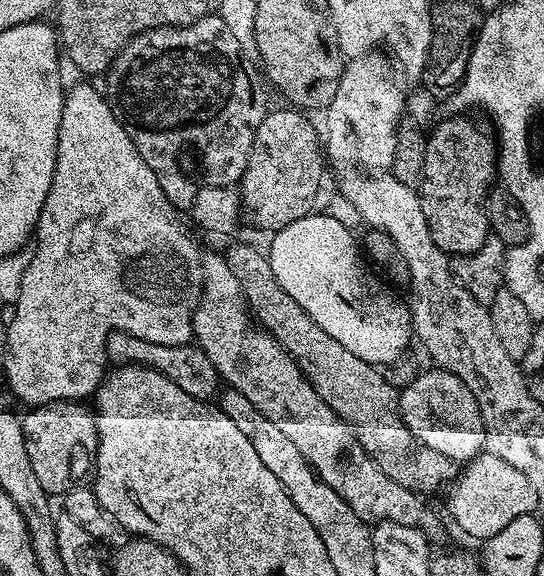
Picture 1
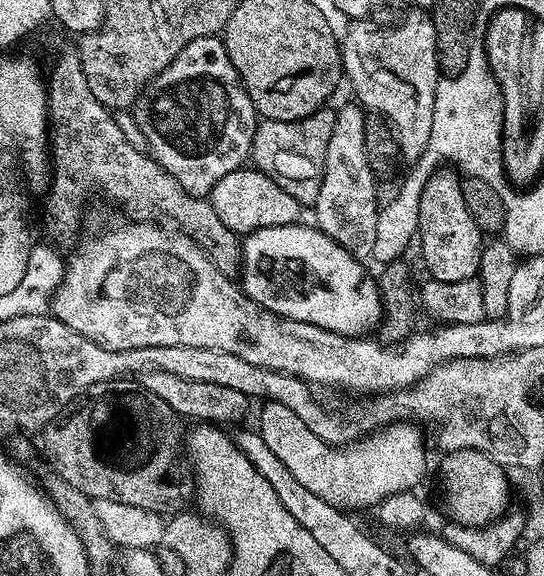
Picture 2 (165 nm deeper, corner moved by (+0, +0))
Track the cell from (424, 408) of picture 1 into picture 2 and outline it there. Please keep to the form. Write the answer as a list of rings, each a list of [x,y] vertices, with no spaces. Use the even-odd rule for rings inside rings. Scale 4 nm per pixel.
[[[277,400],[265,401],[260,407],[256,431],[271,451],[306,490],[336,508],[377,507],[390,495],[417,489],[426,472],[424,438],[415,423],[396,421],[352,444],[331,446]]]

